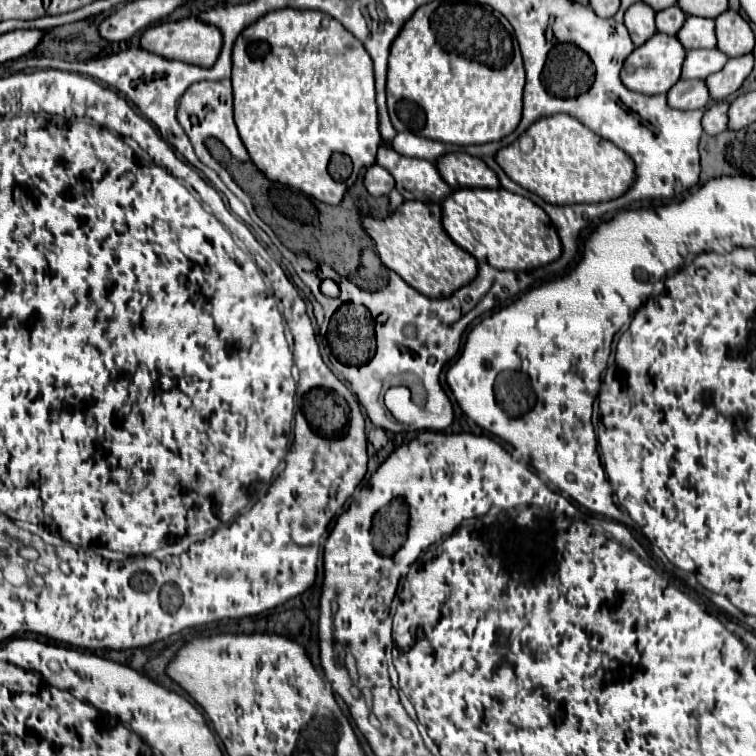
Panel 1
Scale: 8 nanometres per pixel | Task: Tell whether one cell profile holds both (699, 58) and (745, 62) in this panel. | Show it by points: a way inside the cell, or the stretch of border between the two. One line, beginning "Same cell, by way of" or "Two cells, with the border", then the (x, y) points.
Two cells, with the border (705, 79), (709, 77), (709, 75), (717, 73), (717, 71), (721, 71), (721, 69), (725, 67), (727, 61), (730, 58)

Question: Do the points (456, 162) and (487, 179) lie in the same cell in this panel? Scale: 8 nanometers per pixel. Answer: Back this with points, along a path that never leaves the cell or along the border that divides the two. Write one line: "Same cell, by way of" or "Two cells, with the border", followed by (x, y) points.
Same cell, by way of (482, 182)

